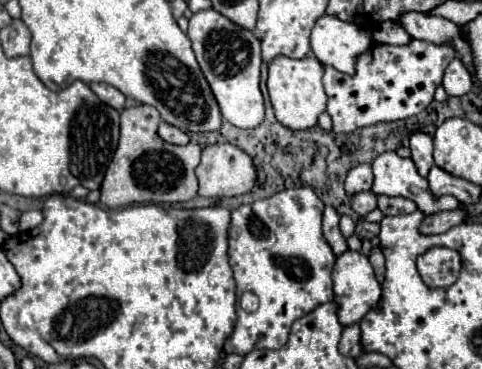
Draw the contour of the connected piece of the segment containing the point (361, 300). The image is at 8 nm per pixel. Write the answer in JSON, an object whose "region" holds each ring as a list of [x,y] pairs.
{"region":[[[346,250],[342,256],[338,256],[334,270],[332,270],[332,280],[334,280],[334,302],[340,304],[338,318],[340,318],[342,326],[358,324],[370,310],[380,308],[382,286],[376,280],[374,270],[372,270],[372,266],[364,254]]]}

